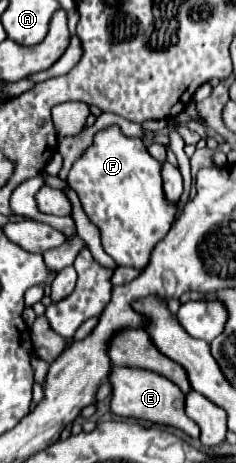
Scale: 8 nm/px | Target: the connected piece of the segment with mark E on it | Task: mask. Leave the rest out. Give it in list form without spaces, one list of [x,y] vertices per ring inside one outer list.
[[[114,366],[110,374],[110,384],[112,384],[112,412],[120,418],[138,418],[138,420],[150,420],[156,424],[168,424],[172,428],[178,428],[186,432],[190,438],[200,436],[200,428],[186,416],[184,410],[184,394],[176,384],[172,384],[168,378],[156,374],[156,372],[146,372],[140,368],[118,368]]]

